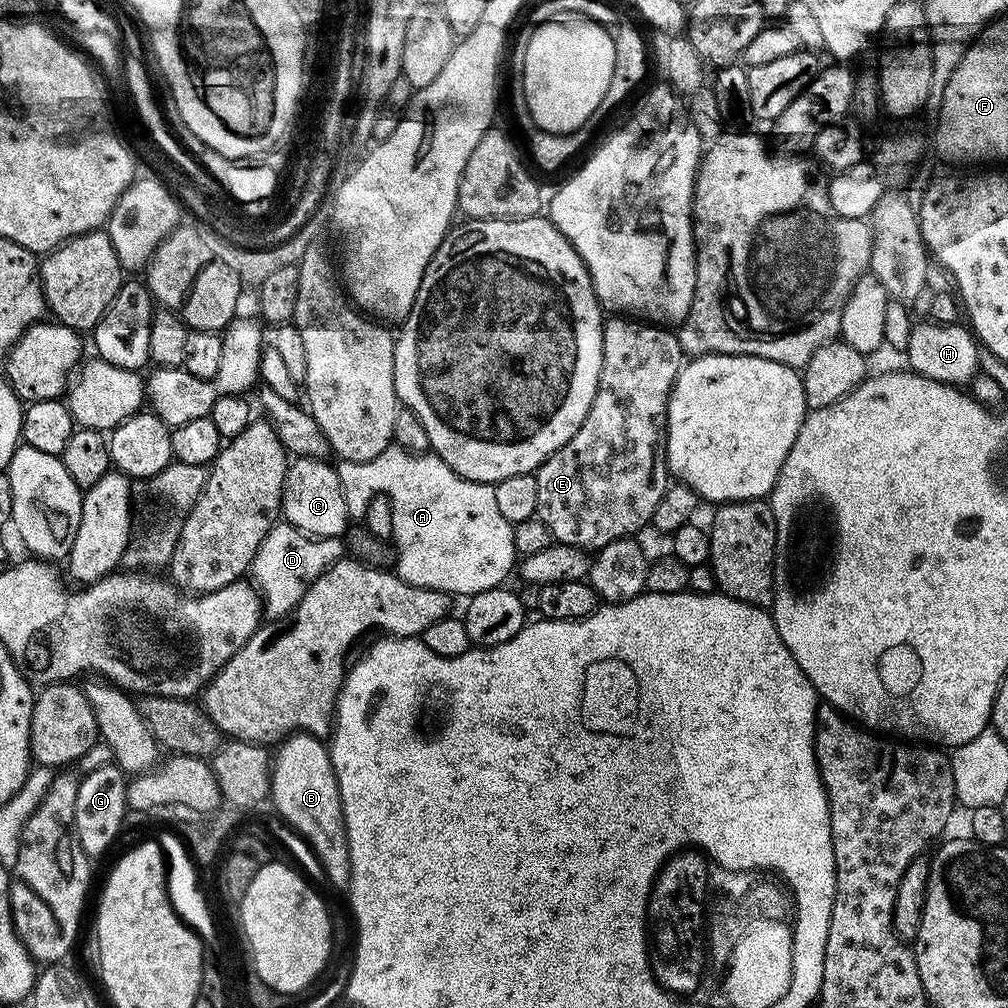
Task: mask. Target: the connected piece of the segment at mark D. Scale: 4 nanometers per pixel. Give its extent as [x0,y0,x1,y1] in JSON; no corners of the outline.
[250,520,346,618]

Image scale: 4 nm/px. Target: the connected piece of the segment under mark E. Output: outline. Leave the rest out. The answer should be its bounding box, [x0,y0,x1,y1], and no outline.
[534,318,686,550]

